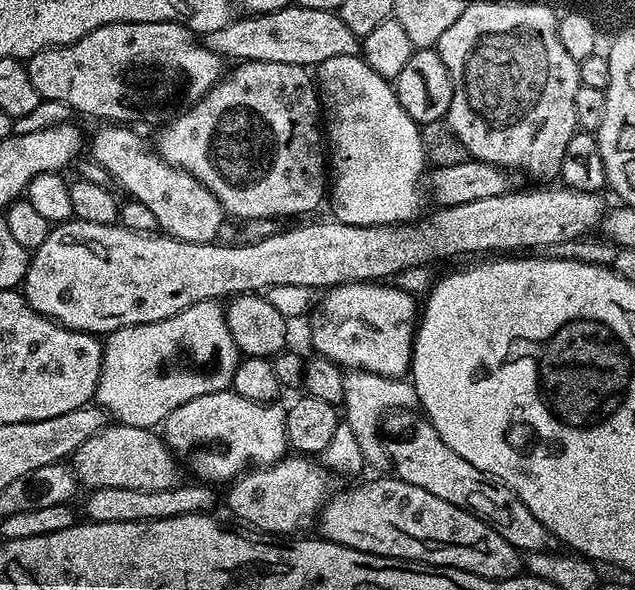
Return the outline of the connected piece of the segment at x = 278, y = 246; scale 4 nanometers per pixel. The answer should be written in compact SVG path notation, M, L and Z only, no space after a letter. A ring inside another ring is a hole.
M535 186L533 187L535 189L531 192L516 192L516 190L510 190L503 194L499 194L495 198L482 198L480 202L463 202L459 206L451 206L450 208L438 207L435 210L437 212L429 217L426 215L420 222L372 224L371 226L340 224L337 220L332 218L326 218L322 224L301 224L305 222L299 222L296 223L299 225L289 229L287 232L275 230L270 236L254 239L252 242L244 242L245 244L221 244L222 242L200 244L199 242L183 242L182 240L175 239L174 236L167 236L164 234L132 232L131 230L121 227L120 223L99 226L95 222L83 222L82 220L74 218L66 220L64 224L50 227L49 233L47 234L47 242L43 242L43 246L32 249L31 259L28 261L25 270L23 295L25 301L32 306L37 313L41 316L45 316L48 320L53 320L56 324L61 324L65 328L70 328L72 332L108 334L110 332L117 332L119 329L126 328L127 326L150 324L151 322L159 322L163 318L171 318L175 314L179 314L183 310L195 306L195 302L203 302L204 300L220 301L222 299L221 296L225 296L224 298L232 298L246 294L261 294L275 286L303 286L307 290L314 290L313 288L328 290L337 284L385 282L390 278L393 278L389 276L397 276L400 272L407 271L408 268L417 268L420 264L431 263L432 260L445 260L448 256L461 256L467 252L481 252L477 254L517 254L522 250L549 250L549 247L551 247L552 244L569 244L572 240L577 240L580 236L587 235L592 228L594 231L594 229L600 225L607 211L607 204L604 204L604 202L600 200L602 197L598 195L598 193L580 192L574 188L566 188L564 186L556 186L557 188L549 187L553 186Z

